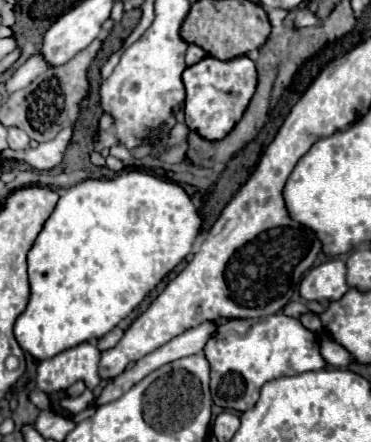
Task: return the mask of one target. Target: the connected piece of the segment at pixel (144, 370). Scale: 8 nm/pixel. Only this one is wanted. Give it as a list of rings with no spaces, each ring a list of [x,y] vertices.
[[[203,322],[179,336],[175,336],[173,340],[169,340],[167,344],[163,344],[161,348],[149,352],[147,356],[143,356],[141,360],[137,360],[129,370],[125,370],[121,376],[117,376],[97,398],[97,404],[105,404],[105,402],[113,402],[117,400],[123,392],[127,392],[133,384],[137,384],[139,380],[143,380],[147,374],[151,374],[153,370],[157,370],[159,366],[185,358],[185,356],[193,356],[203,352],[203,346],[207,344],[207,340],[211,340],[217,334],[217,324],[215,322]]]

